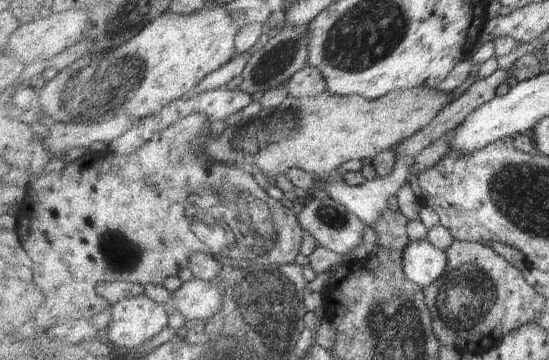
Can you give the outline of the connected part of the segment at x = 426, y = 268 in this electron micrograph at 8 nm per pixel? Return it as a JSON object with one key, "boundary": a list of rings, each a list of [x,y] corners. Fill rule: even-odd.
{"boundary":[[[427,239],[409,241],[403,253],[404,273],[424,289],[445,275],[448,268],[446,251],[435,248]]]}

